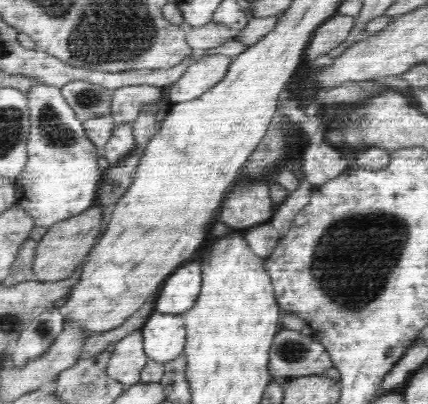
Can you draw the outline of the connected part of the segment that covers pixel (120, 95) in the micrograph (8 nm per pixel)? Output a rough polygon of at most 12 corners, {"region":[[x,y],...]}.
{"region":[[146,84],[112,91],[116,125],[132,123],[141,107],[161,100],[163,90]]}

